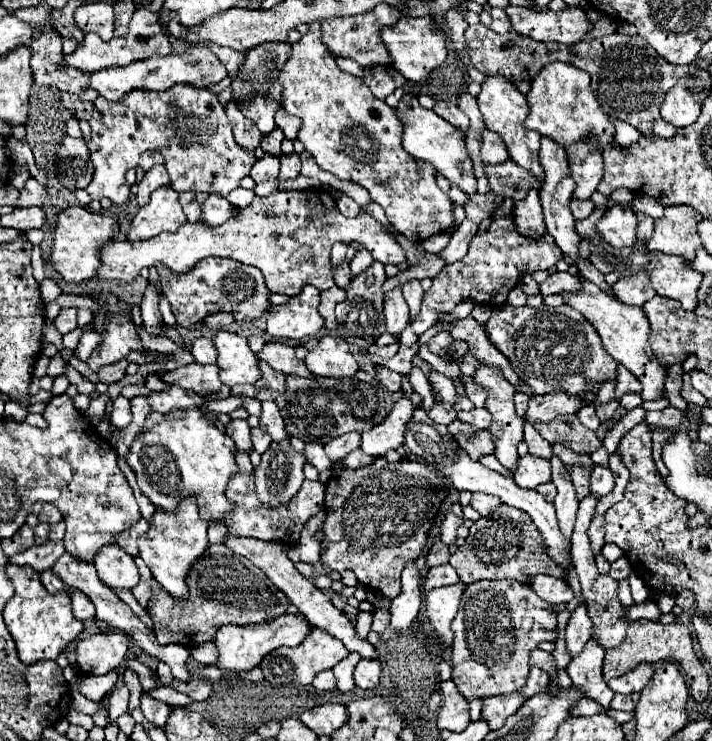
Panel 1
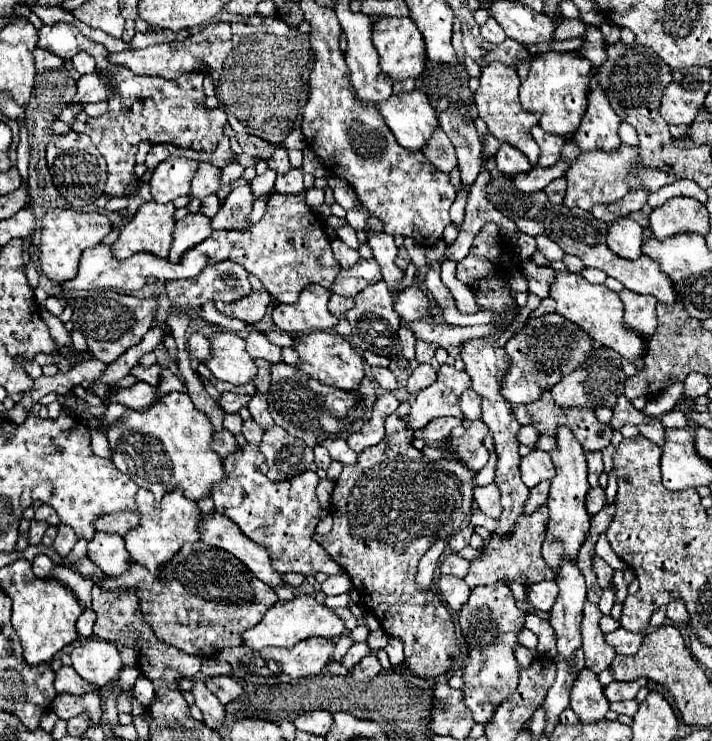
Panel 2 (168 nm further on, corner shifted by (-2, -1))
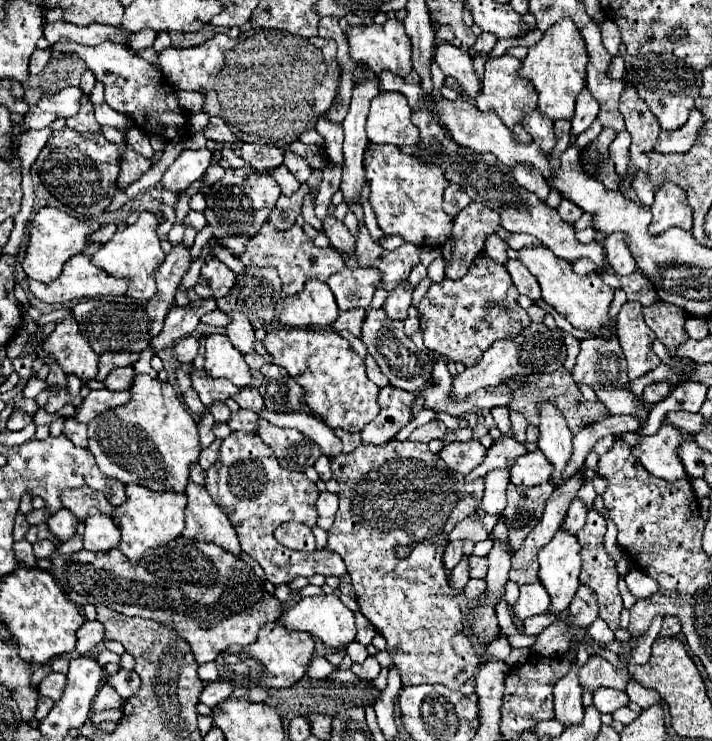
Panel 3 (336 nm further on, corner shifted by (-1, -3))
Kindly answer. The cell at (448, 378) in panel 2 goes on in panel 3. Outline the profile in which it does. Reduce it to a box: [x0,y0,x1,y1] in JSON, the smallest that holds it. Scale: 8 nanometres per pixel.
[450,324,566,400]

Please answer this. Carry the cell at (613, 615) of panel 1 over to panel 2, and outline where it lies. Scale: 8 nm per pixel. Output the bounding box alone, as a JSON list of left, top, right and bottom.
[581,602,615,674]

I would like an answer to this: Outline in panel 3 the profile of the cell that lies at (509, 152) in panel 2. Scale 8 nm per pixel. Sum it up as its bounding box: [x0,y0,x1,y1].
[510,164,550,200]

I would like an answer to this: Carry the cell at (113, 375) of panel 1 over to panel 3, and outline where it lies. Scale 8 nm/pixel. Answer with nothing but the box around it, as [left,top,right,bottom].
[150,299,217,352]

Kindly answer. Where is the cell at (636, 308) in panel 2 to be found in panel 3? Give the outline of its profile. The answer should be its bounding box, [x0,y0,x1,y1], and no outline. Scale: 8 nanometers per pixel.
[616,302,660,380]

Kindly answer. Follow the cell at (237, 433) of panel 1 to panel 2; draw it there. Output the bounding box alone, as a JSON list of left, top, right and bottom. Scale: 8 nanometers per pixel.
[223,414,243,434]

